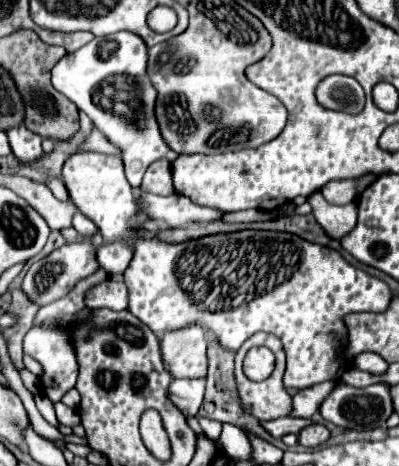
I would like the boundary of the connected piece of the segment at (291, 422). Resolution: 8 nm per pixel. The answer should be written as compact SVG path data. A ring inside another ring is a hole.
M277 418L277 420L271 420L271 422L261 422L275 438L283 438L285 434L293 432L293 434L299 434L307 424L315 424L311 418Z

